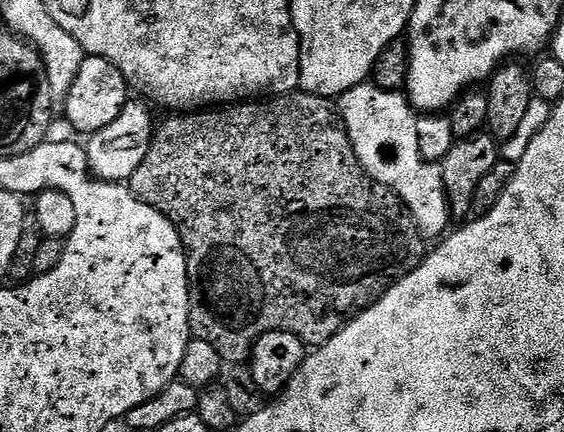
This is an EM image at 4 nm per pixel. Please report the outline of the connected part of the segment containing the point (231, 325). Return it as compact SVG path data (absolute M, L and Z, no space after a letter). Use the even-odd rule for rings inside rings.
M295 91L289 95L283 95L273 99L262 99L257 103L239 103L229 107L218 107L213 111L190 111L185 115L170 115L166 122L157 126L154 134L154 142L150 144L148 155L140 167L136 167L134 174L130 176L128 187L139 201L156 207L178 229L182 237L182 248L186 251L186 266L188 267L188 279L190 280L190 332L195 338L207 340L212 343L216 351L226 363L246 363L250 360L250 352L254 350L254 344L264 335L272 331L288 331L296 335L307 347L317 347L328 343L346 325L347 321L363 313L368 307L372 307L390 290L397 285L401 277L407 277L420 263L425 261L428 252L427 238L423 237L420 227L416 223L410 225L408 221L402 225L402 231L388 231L386 227L378 225L378 233L368 229L370 227L370 215L366 215L366 205L360 203L358 209L354 209L354 201L362 199L362 191L342 189L342 177L336 177L336 183L330 179L332 173L328 169L322 169L322 163L316 147L310 147L310 141L306 139L306 125L304 119L314 119L312 115L318 115L318 121L324 121L324 133L328 137L338 131L338 121L328 109L331 98L318 97L314 93ZM354 221L364 221L364 231L354 233Z

